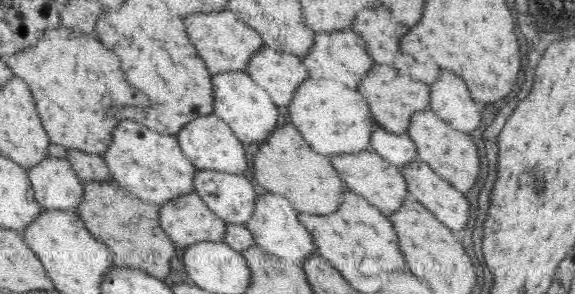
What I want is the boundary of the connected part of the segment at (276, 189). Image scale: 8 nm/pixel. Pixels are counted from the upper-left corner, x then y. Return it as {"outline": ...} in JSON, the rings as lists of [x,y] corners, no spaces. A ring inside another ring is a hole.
{"outline":[[[286,122],[276,127],[266,142],[260,143],[253,156],[253,164],[258,184],[267,192],[288,199],[300,213],[326,216],[336,212],[342,202],[342,194],[348,189],[328,158],[314,152],[296,127]]]}

